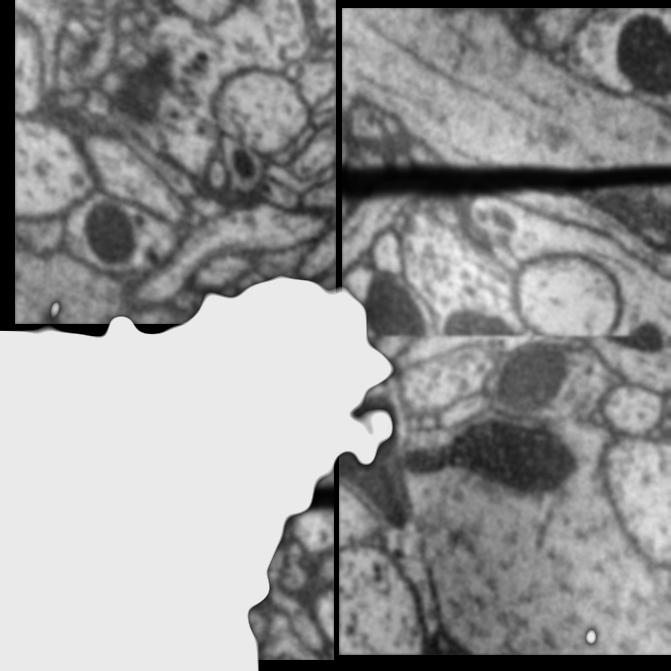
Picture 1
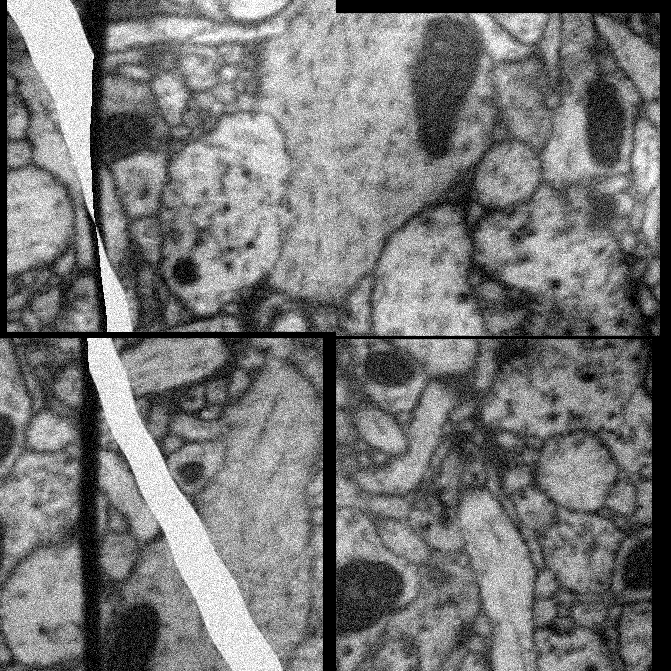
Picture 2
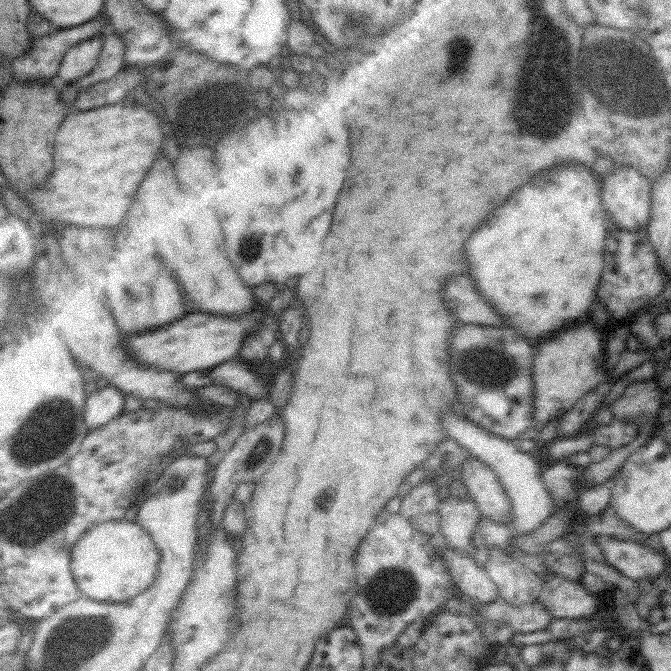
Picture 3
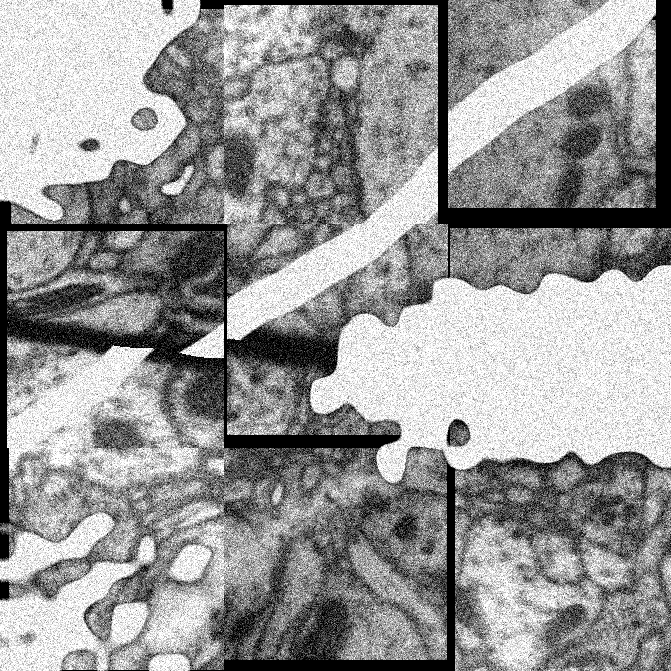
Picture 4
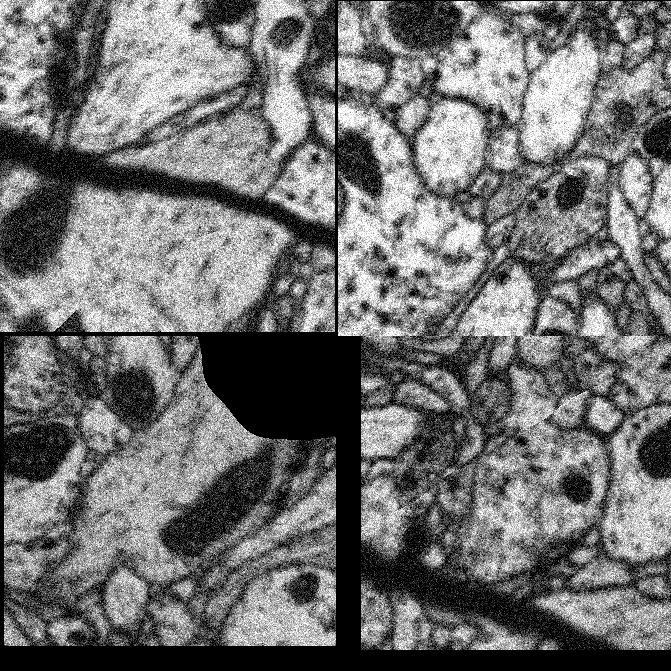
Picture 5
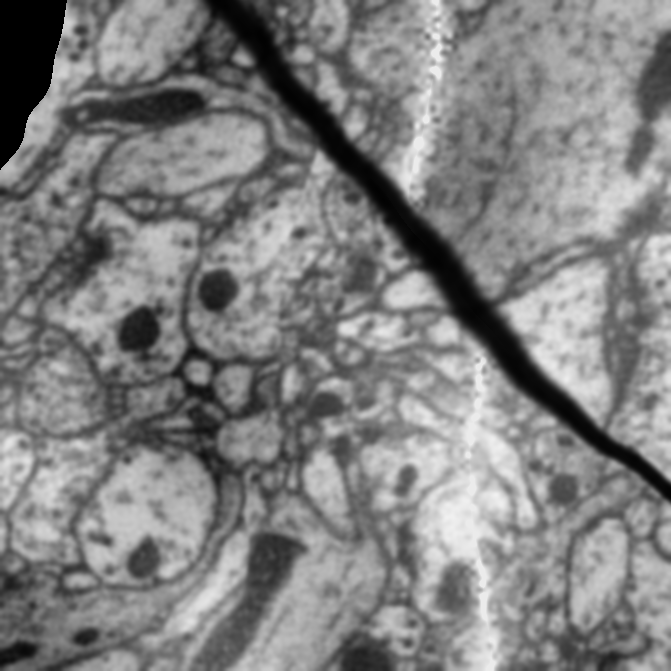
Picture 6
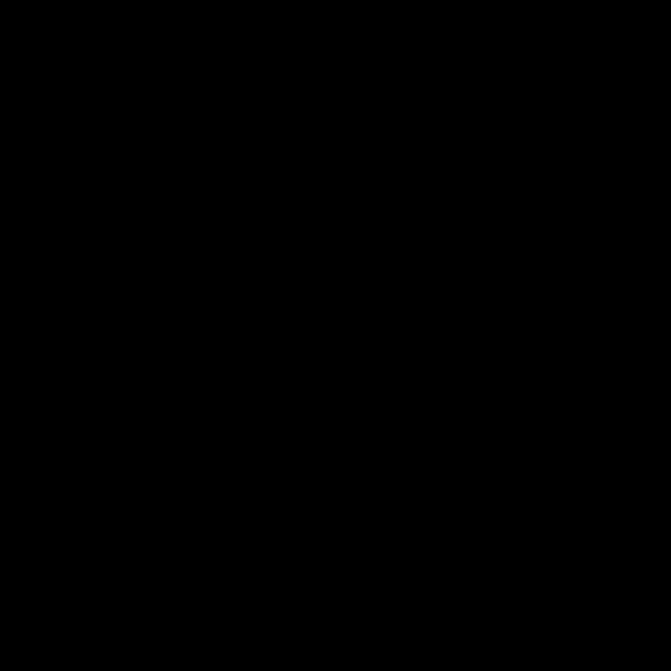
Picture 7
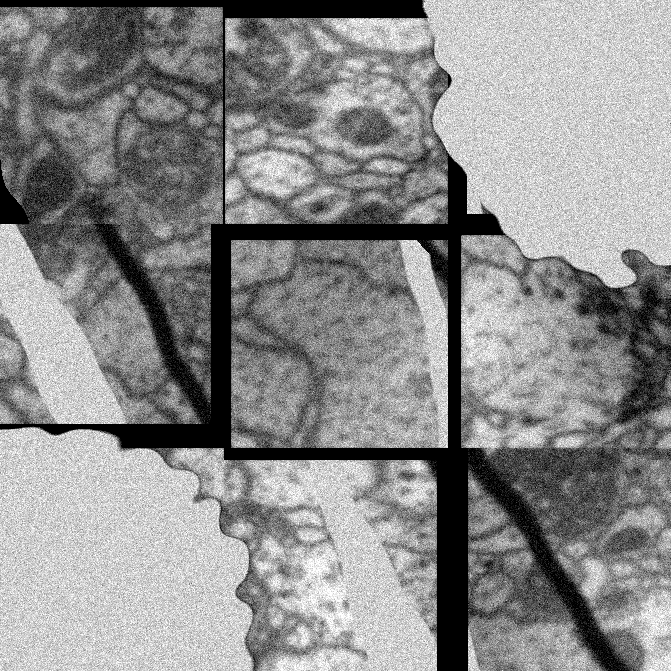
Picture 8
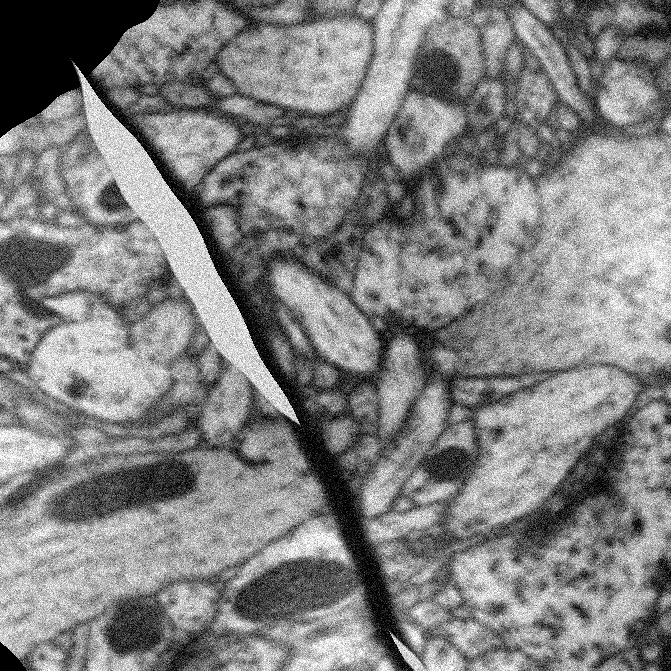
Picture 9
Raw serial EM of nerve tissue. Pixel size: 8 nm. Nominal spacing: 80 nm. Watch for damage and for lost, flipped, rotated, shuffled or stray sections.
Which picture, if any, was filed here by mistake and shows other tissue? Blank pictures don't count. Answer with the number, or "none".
8

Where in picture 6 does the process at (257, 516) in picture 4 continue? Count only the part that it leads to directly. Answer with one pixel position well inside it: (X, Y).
(33, 626)

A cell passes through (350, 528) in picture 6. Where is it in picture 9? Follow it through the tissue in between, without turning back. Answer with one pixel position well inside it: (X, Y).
(228, 411)

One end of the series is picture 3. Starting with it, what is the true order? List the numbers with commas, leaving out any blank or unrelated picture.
3, 1, 2, 9, 5, 6, 4

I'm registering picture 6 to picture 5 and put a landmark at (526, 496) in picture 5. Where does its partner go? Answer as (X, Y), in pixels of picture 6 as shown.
(268, 271)

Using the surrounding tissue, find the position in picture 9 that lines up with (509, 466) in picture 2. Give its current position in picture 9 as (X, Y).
(421, 599)

